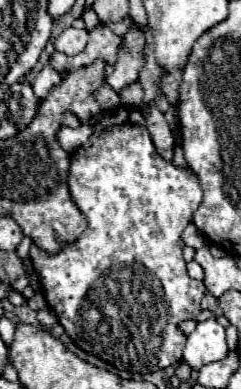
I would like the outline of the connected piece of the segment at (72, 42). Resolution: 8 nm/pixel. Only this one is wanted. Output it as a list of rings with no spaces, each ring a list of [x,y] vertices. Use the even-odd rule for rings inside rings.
[[[66,28],[56,40],[54,40],[54,50],[64,52],[68,56],[76,56],[86,48],[88,42],[88,32],[86,30],[76,30],[76,28]]]

